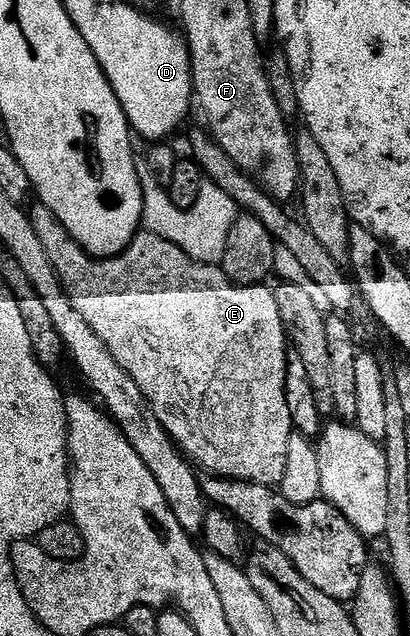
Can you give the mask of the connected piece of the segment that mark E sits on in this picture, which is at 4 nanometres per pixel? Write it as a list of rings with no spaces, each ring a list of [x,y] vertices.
[[[39,203],[33,204],[33,206],[33,209],[27,210],[28,218],[32,221],[39,242],[42,243],[42,251],[46,251],[46,256],[58,275],[60,285],[66,291],[70,303],[74,303],[74,311],[78,311],[78,315],[82,315],[82,319],[86,319],[86,323],[94,331],[94,335],[98,335],[98,339],[106,345],[110,355],[118,361],[118,367],[122,367],[122,371],[126,371],[126,375],[130,375],[130,379],[134,379],[134,383],[138,383],[138,387],[142,389],[142,395],[146,395],[154,415],[158,415],[162,427],[171,435],[173,441],[201,470],[204,468],[204,471],[209,474],[229,481],[253,481],[259,485],[279,486],[282,475],[286,471],[286,446],[290,443],[294,430],[290,419],[290,406],[286,403],[286,363],[290,342],[284,330],[282,315],[278,315],[275,292],[271,288],[267,289],[269,286],[264,283],[236,285],[227,277],[219,264],[207,265],[201,261],[195,261],[193,257],[186,255],[186,251],[174,247],[174,243],[147,231],[137,233],[134,240],[116,257],[103,259],[91,257],[70,236],[66,227],[62,227],[62,223],[58,223],[54,211],[50,211]]]

